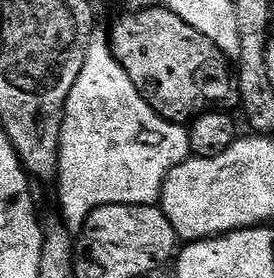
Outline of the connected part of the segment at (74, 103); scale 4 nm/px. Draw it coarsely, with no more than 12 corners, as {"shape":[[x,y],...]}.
{"shape":[[93,32],[64,108],[60,209],[155,205],[188,160]]}

